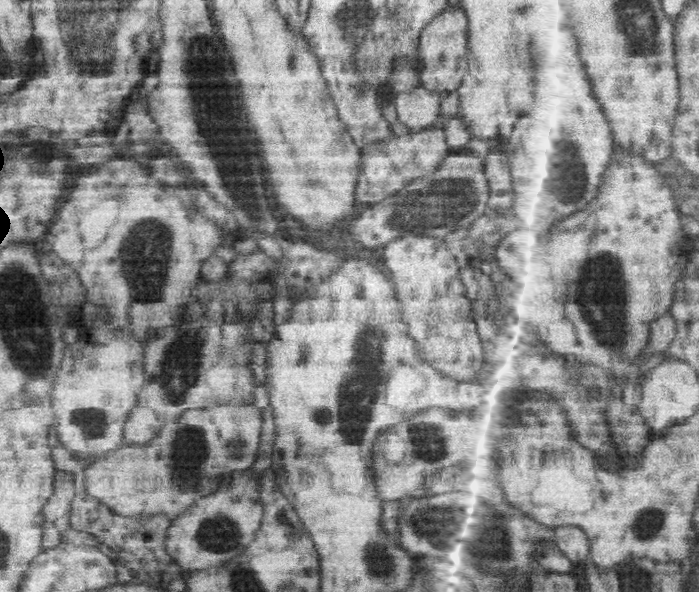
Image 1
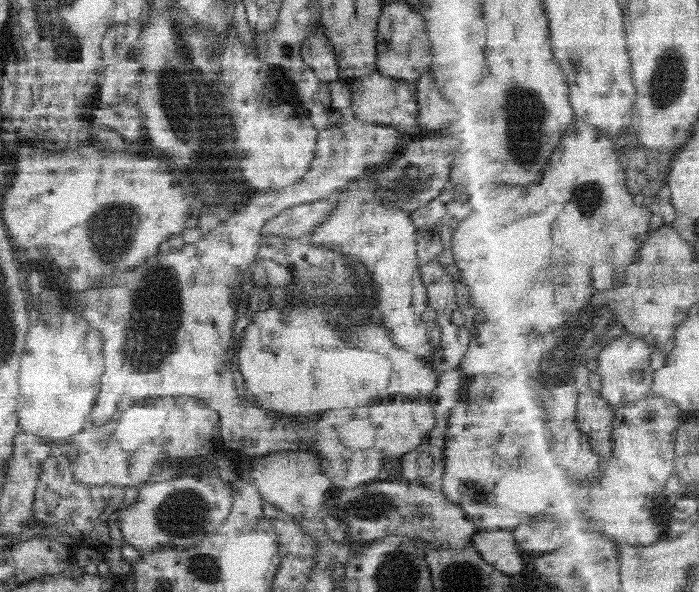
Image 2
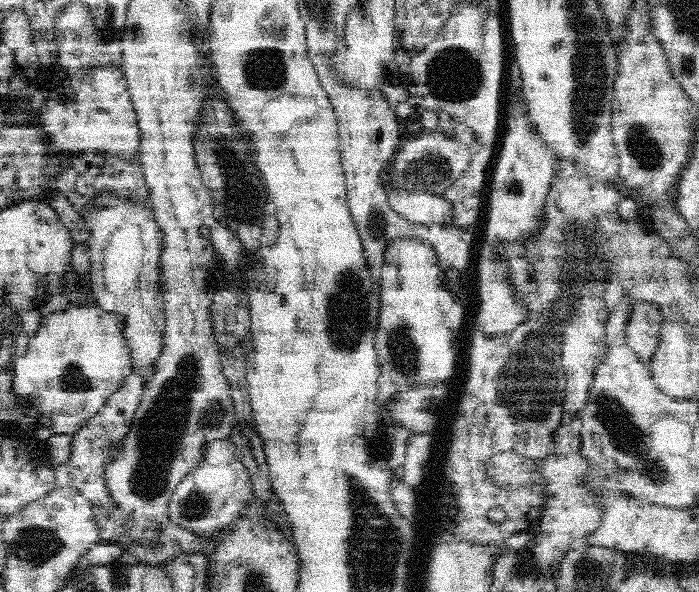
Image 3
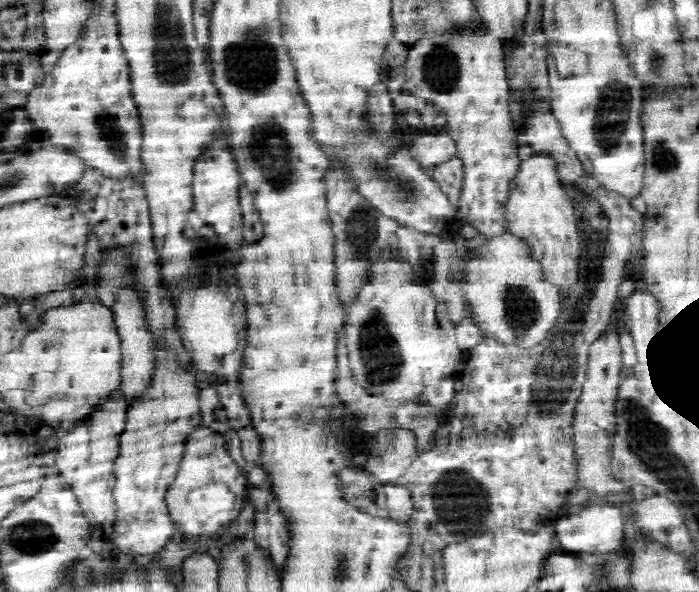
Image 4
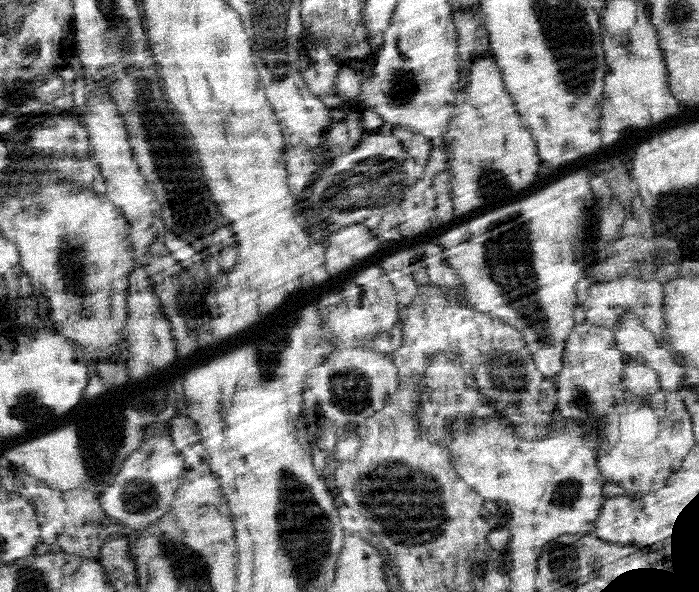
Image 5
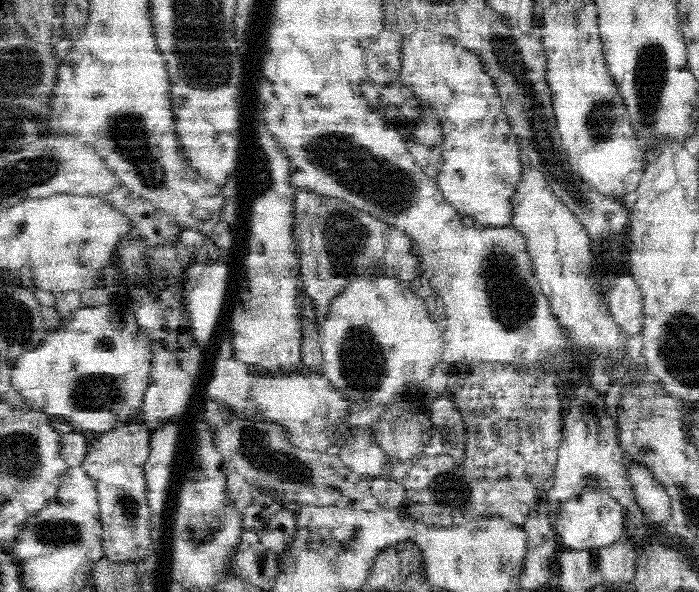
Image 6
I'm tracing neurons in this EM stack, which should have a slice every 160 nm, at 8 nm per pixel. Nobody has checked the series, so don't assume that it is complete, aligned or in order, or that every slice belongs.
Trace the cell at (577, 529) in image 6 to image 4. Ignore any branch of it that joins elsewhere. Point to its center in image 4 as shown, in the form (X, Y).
(598, 529)

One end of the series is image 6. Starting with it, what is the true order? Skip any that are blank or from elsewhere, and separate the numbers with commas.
6, 4, 3, 5, 1, 2

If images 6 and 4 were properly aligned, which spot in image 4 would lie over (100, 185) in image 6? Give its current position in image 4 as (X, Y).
(88, 183)

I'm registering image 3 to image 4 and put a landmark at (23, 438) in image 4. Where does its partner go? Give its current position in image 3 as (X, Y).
(31, 439)

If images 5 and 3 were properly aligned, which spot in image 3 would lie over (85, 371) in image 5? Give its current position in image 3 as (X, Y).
(123, 346)

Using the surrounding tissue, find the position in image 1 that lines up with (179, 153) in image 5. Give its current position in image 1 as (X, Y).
(254, 166)

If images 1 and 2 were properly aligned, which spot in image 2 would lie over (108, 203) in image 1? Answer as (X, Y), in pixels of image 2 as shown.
(72, 185)

